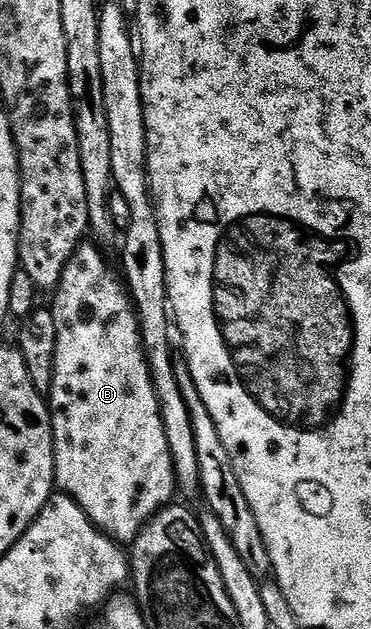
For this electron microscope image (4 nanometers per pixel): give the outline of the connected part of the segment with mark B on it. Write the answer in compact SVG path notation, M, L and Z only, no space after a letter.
M80 245L69 260L53 291L55 303L49 306L55 321L55 363L49 391L55 441L55 485L68 494L108 538L131 544L158 510L172 505L177 469L165 436L165 424L130 293L122 281L115 282L106 256L97 247L87 245Z

